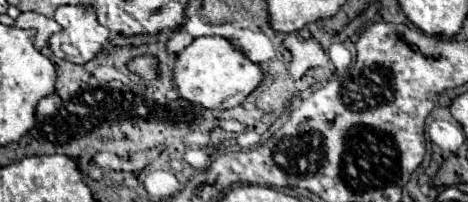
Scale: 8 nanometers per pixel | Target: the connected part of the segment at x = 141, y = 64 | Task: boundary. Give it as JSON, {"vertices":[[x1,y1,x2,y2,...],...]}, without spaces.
{"vertices":[[138,57,138,59,132,59,128,63,128,67,140,75,142,79,154,79,158,73,156,73,156,65,154,65,154,57]]}

